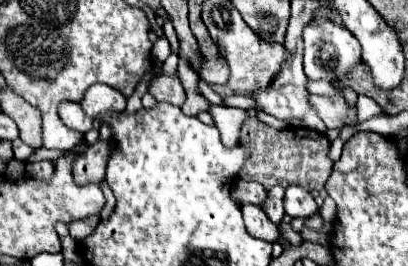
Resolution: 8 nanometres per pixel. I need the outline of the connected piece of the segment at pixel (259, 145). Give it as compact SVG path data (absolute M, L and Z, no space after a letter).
M249 117L241 127L239 145L249 149L251 153L239 171L239 179L257 181L265 189L271 189L273 185L299 185L305 191L321 191L333 167L333 161L329 157L331 143L327 135L305 127L273 129L269 125L263 125L255 117Z

